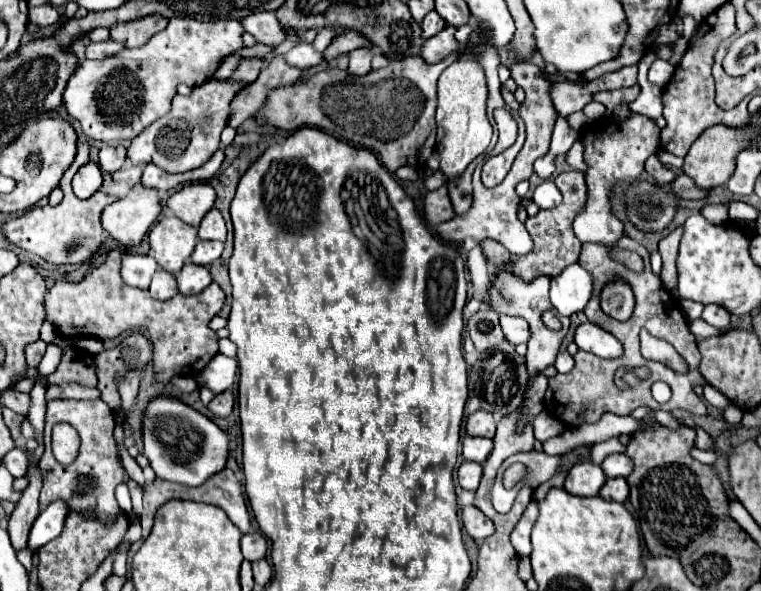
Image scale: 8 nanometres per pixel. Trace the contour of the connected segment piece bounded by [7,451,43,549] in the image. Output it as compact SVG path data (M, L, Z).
M25 451L25 453L29 455L29 471L27 471L29 485L23 491L21 499L17 501L17 505L9 517L9 527L7 527L13 549L21 549L27 545L29 529L31 529L35 517L39 515L39 491L41 491L43 475L39 469L39 461L35 461L35 453L33 451Z

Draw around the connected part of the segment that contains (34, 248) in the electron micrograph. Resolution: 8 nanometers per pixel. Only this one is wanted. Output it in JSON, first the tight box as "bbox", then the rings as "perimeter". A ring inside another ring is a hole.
{"bbox":[3,143,115,265],"perimeter":[[[82,143],[78,146],[76,157],[71,167],[65,171],[61,179],[63,189],[63,201],[57,207],[35,207],[27,211],[21,217],[15,217],[3,225],[5,237],[19,245],[25,251],[31,251],[39,257],[43,257],[49,263],[61,265],[61,263],[85,263],[89,261],[101,245],[97,245],[97,221],[101,217],[101,211],[115,201],[115,197],[105,195],[103,191],[93,193],[89,199],[79,199],[71,189],[71,179],[78,169],[89,162],[90,144]]]}

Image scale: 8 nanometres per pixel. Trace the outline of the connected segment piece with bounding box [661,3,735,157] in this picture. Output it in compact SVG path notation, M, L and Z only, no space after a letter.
M731 3L721 5L711 13L697 29L697 35L689 41L689 49L677 65L671 81L663 87L663 117L667 121L661 131L661 149L675 157L685 157L695 139L709 127L717 123L729 123L729 111L715 103L715 81L711 75L713 55L719 43L731 37L735 31L735 11Z

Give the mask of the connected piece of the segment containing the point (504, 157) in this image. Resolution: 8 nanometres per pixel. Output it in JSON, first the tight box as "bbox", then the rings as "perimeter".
{"bbox":[483,113,525,187],"perimeter":[[[513,113],[513,117],[519,123],[519,137],[517,137],[517,141],[509,149],[505,149],[503,153],[487,159],[487,163],[483,165],[483,183],[487,187],[493,187],[493,185],[497,185],[497,183],[501,183],[505,179],[505,175],[511,169],[511,163],[513,163],[515,156],[524,144],[525,124],[521,121],[521,117],[517,113]]]}

